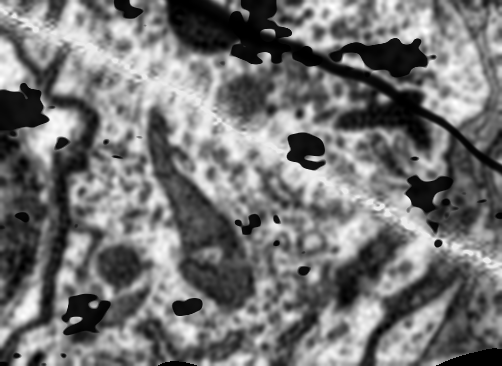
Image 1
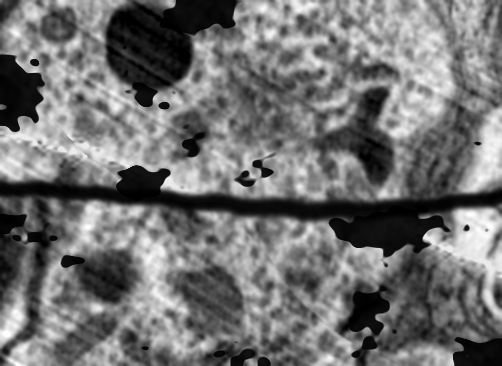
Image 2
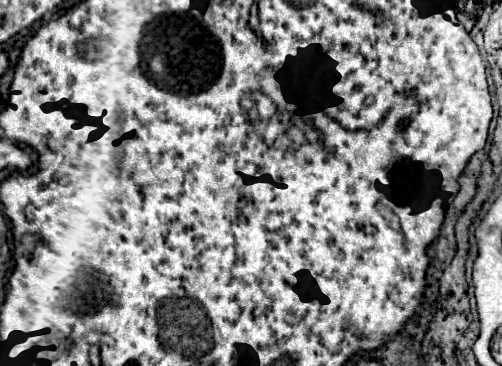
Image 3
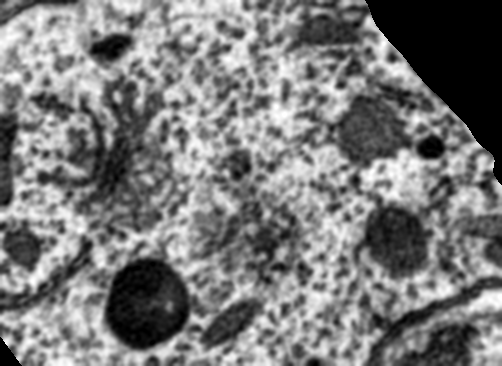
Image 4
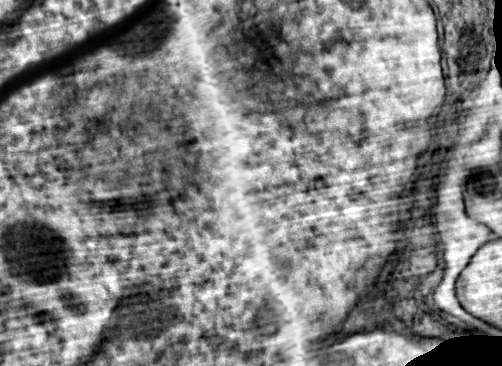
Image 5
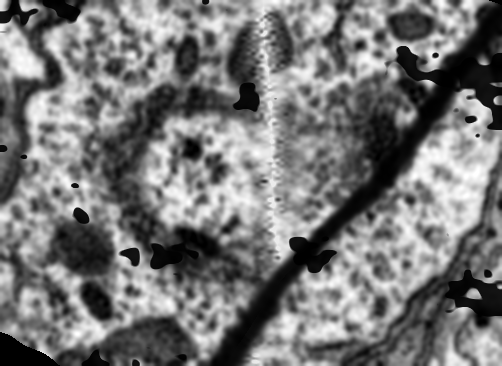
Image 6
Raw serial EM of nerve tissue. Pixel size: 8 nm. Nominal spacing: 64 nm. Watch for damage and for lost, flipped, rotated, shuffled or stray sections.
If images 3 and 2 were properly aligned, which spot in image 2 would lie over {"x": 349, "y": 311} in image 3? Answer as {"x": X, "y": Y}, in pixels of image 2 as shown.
{"x": 352, "y": 261}

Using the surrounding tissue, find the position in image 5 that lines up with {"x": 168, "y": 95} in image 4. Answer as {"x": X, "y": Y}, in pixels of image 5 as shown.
{"x": 285, "y": 145}

